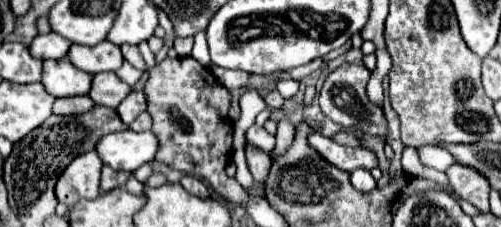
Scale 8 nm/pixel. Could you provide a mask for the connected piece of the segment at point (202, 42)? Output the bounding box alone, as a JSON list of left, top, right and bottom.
[191,31,211,67]

